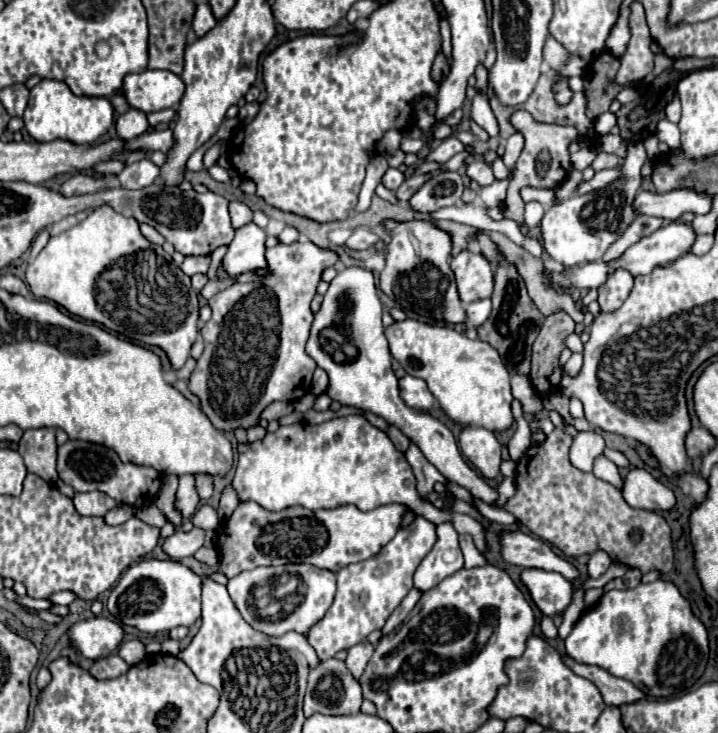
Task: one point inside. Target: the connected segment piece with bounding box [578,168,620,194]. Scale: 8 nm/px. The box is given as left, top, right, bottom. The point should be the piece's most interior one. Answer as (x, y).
(603, 178)

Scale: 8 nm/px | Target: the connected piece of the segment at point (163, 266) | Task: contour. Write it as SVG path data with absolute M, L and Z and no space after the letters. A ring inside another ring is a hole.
M110 206L94 208L84 222L52 236L42 252L30 262L26 282L36 298L56 302L70 314L102 324L128 340L162 348L172 364L172 370L180 370L184 366L198 336L198 294L190 286L190 278L172 262L172 256L164 252L162 246L148 242L142 236L134 218L114 212Z

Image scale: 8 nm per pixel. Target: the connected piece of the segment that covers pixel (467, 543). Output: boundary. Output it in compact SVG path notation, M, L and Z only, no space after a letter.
M460 534L460 548L462 548L462 554L464 554L464 566L466 568L476 568L476 566L484 566L486 564L484 556L476 550L476 546L472 542L472 536Z

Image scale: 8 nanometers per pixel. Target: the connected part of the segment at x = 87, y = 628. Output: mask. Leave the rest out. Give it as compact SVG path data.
M96 616L72 624L68 630L68 638L70 646L84 658L98 660L118 650L124 638L124 630L118 622Z

